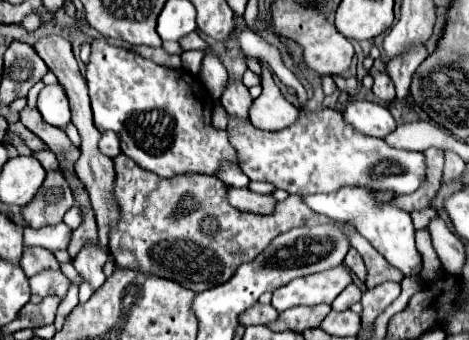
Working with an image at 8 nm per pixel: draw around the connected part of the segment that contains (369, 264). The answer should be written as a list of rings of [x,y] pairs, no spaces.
[[[346,230],[346,234],[348,234],[348,238],[352,240],[352,246],[362,254],[362,258],[364,258],[364,262],[366,262],[366,270],[368,270],[366,286],[368,286],[368,288],[374,288],[374,286],[378,286],[380,282],[386,282],[386,280],[402,282],[404,274],[402,274],[398,268],[390,266],[390,264],[386,262],[386,258],[384,258],[382,254],[378,254],[378,252],[366,242],[366,238],[362,238],[362,236],[358,236],[358,234],[350,234],[350,230]]]

